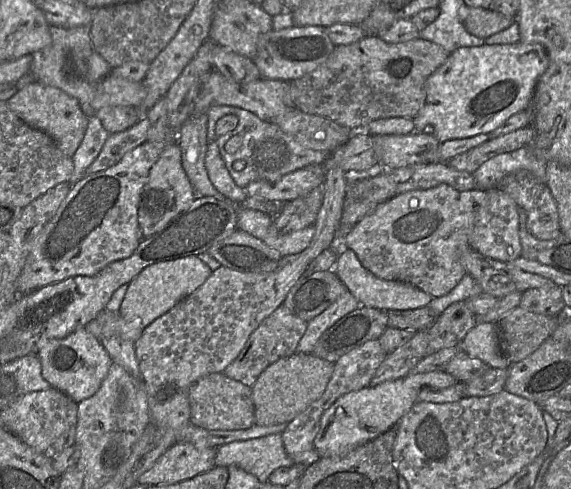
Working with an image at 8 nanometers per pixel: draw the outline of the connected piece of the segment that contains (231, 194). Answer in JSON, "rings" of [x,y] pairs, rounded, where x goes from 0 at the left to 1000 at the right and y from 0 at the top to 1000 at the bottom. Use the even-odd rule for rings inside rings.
{"rings":[[[377,288],[363,297],[359,339],[370,374],[398,409],[419,417],[427,413],[433,403],[429,387],[420,384],[408,370]]]}

